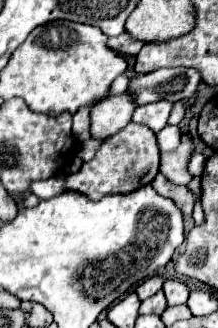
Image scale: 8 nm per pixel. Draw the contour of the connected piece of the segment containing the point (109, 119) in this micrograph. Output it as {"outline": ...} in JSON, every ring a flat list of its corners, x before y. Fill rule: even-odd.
{"outline":[[127,91,113,95,107,101,103,99,91,109,91,135,95,139,115,135,127,123,131,123,135,109,137,103,133,101,133,95,129,95]]}

